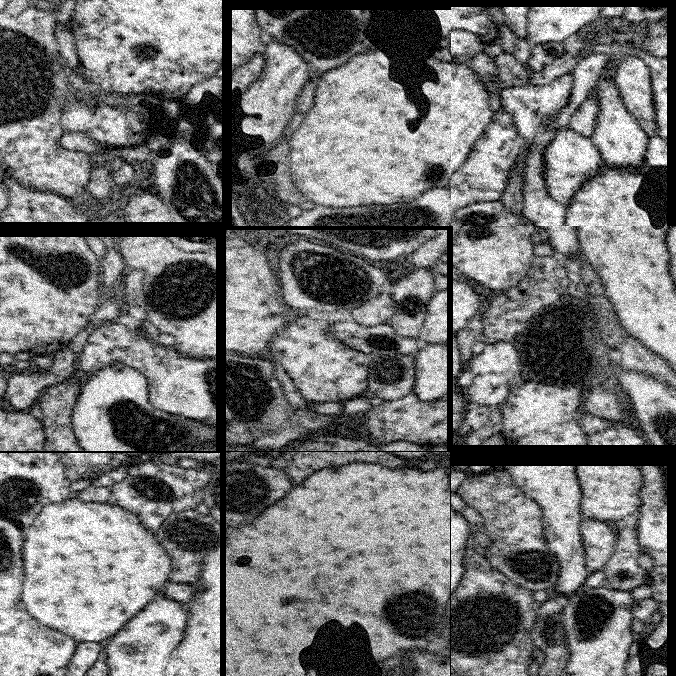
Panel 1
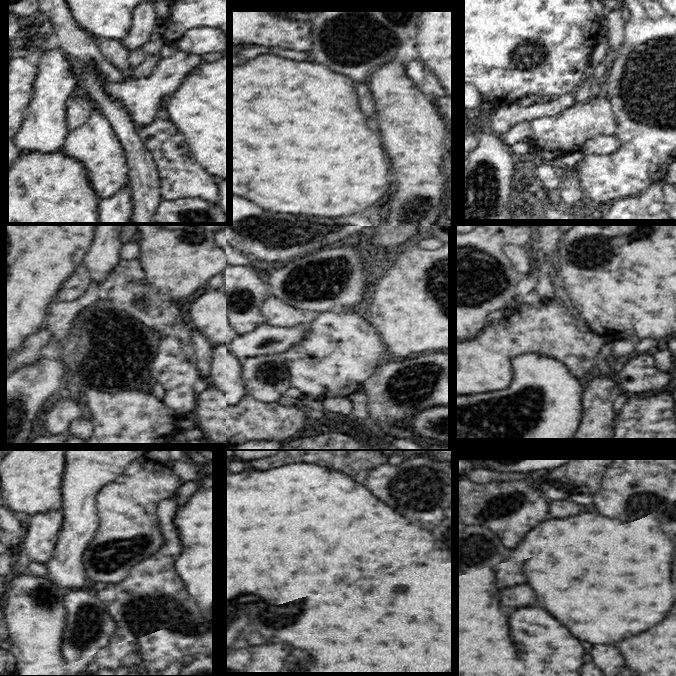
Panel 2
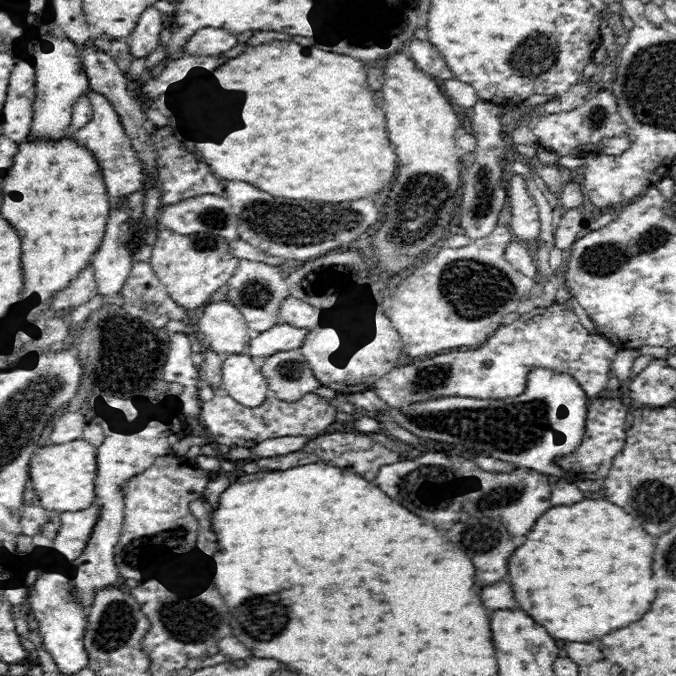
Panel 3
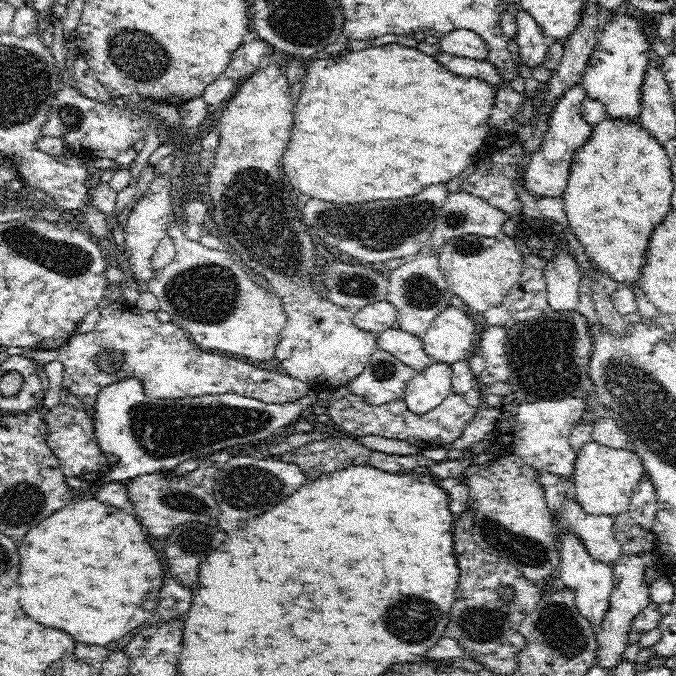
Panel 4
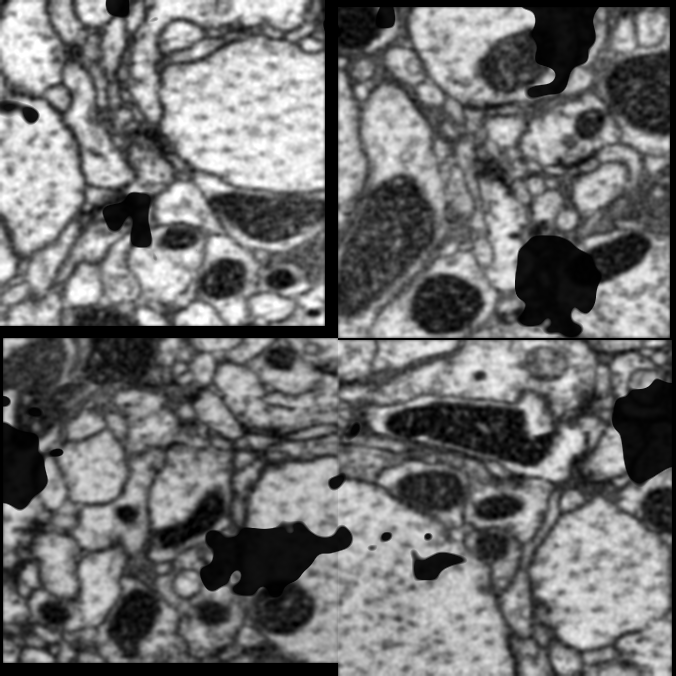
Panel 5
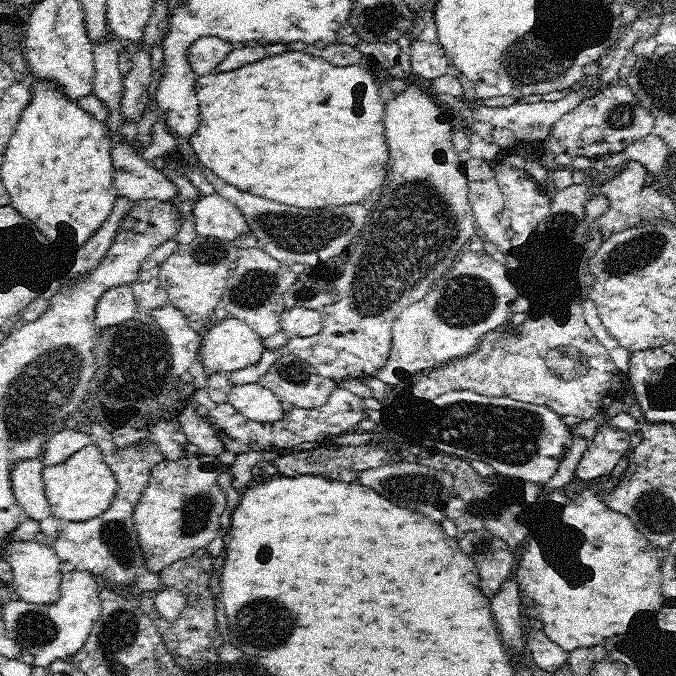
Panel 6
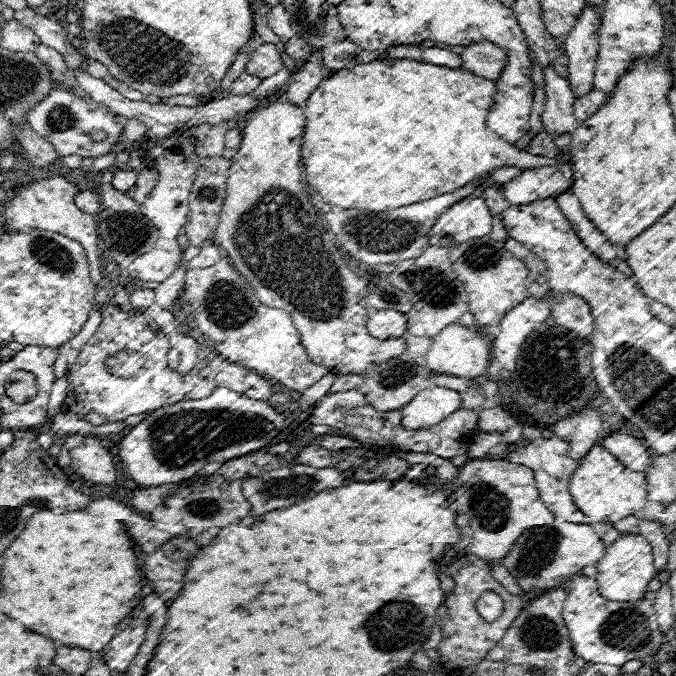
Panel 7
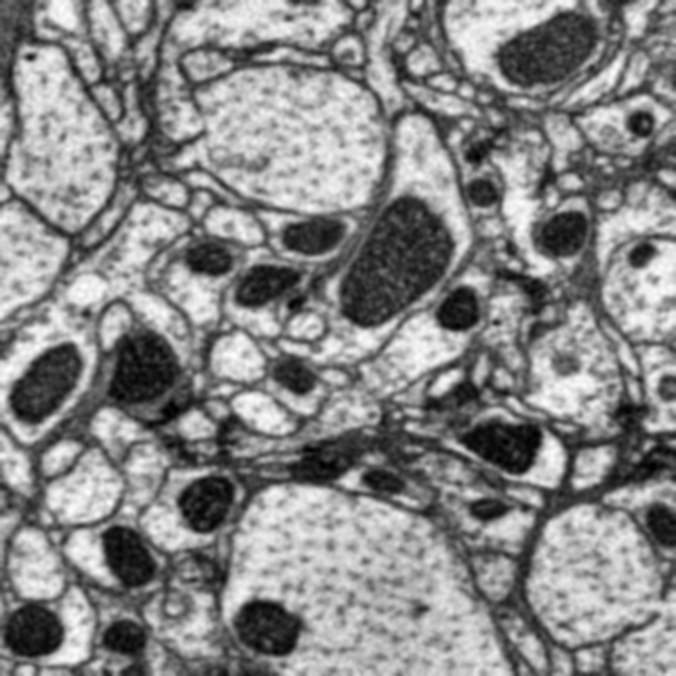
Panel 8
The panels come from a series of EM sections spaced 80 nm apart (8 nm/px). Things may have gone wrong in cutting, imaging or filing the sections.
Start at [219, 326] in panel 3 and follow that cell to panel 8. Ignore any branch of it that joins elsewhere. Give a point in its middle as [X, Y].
[237, 357]

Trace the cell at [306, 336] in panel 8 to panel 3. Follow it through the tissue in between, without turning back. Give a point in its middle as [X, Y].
[297, 314]

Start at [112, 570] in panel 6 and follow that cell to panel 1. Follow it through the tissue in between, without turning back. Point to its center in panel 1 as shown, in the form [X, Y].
[597, 538]

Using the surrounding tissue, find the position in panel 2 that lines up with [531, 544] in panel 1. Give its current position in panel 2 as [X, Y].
[106, 533]

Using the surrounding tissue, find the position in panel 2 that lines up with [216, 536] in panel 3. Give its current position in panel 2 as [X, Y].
[188, 540]

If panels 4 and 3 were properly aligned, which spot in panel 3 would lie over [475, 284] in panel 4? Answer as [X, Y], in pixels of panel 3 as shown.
[200, 284]

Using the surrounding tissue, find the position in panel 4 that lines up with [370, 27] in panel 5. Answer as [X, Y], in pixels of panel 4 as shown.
[282, 20]

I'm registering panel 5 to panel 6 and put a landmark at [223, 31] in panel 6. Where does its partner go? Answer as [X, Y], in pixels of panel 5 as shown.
[193, 19]

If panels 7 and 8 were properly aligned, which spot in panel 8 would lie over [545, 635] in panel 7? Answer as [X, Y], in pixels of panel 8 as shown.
[115, 635]

